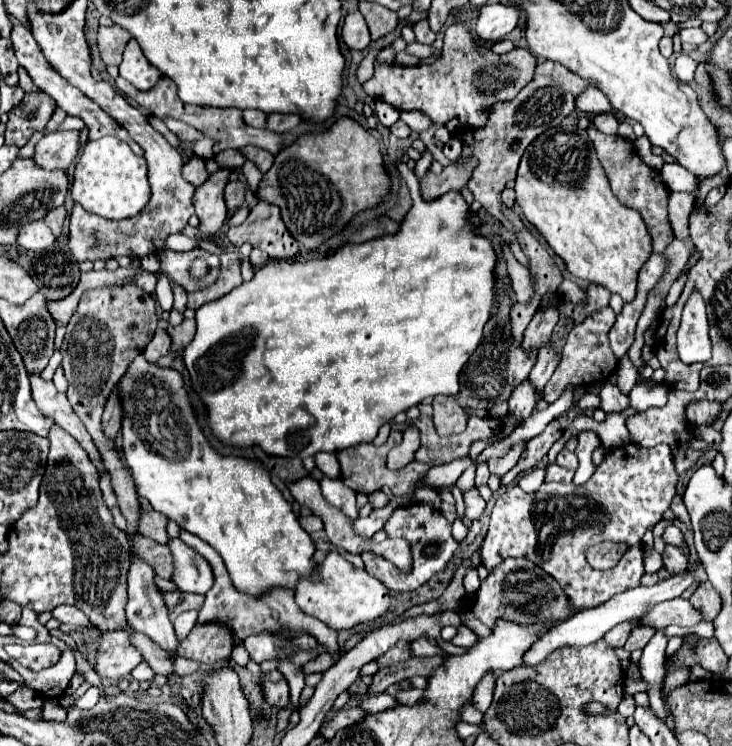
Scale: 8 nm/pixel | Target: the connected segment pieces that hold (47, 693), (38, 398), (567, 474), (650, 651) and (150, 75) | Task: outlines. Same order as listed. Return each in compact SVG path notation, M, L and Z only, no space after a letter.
M38 625L36 631L38 631L38 635L36 635L36 639L32 643L52 643L52 645L60 647L60 651L62 651L60 661L54 667L48 667L46 671L30 671L30 669L24 669L20 663L14 663L12 659L8 663L16 665L14 669L22 675L24 685L30 691L34 691L34 693L38 693L38 695L42 695L46 699L58 699L66 691L66 687L68 687L68 683L70 683L70 679L74 675L74 669L76 669L74 655L70 651L70 647L64 641L52 637L46 631L44 625Z
M30 373L30 385L32 385L32 399L36 401L38 409L46 417L50 417L56 425L66 429L80 443L80 447L90 455L90 459L94 461L94 465L102 473L104 469L100 465L100 453L94 447L88 431L82 425L82 421L74 415L74 411L68 403L67 395L56 391L56 387L50 381L42 379L40 373Z
M556 463L546 465L546 479L544 479L544 483L570 483L572 477L574 477L574 471L562 469Z
M656 631L656 635L648 641L648 645L642 651L640 657L640 675L642 681L648 685L648 697L650 697L650 707L654 711L658 711L658 717L664 721L666 719L666 711L664 711L664 703L662 703L662 683L664 683L664 661L666 661L666 643L668 639L664 637L662 631Z
M130 39L126 49L124 49L124 55L122 55L122 63L120 63L120 75L130 81L134 87L146 91L150 87L156 85L156 81L160 79L160 73L158 69L154 69L148 59L144 57L140 45L136 43L136 39Z

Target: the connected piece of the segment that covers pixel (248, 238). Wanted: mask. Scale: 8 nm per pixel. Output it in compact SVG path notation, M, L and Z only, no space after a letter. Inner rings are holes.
M258 201L242 225L228 229L228 239L232 245L250 243L266 251L272 259L290 259L298 253L300 245L294 241L286 229L280 209L268 201Z

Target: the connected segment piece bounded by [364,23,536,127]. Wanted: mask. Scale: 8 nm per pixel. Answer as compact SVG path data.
M454 23L446 29L440 59L430 65L414 67L376 63L372 79L364 83L364 91L372 99L390 103L398 111L420 111L440 125L458 117L466 127L482 127L490 105L494 105L496 101L514 99L516 93L532 79L534 67L536 59L528 49L516 47L506 55L494 55L490 49L482 49L476 45L468 27L464 27L462 23Z

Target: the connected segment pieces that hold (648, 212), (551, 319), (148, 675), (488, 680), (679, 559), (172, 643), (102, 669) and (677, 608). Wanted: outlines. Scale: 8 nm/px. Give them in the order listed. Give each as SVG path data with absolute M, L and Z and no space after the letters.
M590 123L586 131L588 131L588 137L594 143L596 157L598 157L598 161L602 163L602 167L606 171L606 177L610 181L610 187L612 187L614 195L618 197L620 203L624 203L630 209L636 209L642 215L642 219L648 227L648 233L652 237L652 253L662 253L674 237L672 237L672 231L670 231L670 225L668 225L668 197L670 197L670 191L662 183L660 173L650 169L638 157L636 147L630 141L626 141L622 137L606 139L606 135L600 133L594 127L594 123Z
M542 309L538 311L530 325L526 327L526 333L524 333L524 343L522 347L528 351L540 351L544 345L548 345L550 341L550 335L552 335L552 329L554 325L558 323L558 311L556 309Z
M144 661L132 671L132 677L136 679L136 681L150 681L152 677L154 677L154 671L150 669L150 665L146 665Z
M492 671L484 673L482 681L476 685L476 689L474 689L474 693L472 693L472 705L474 705L480 713L484 713L484 711L490 707L490 703L492 703L494 681L496 681L496 677L494 677Z
M666 545L662 553L662 561L664 561L664 569L670 575L678 575L688 569L688 559L684 557L684 553L678 547L672 547L672 545Z
M132 557L132 565L130 565L130 573L128 573L128 605L126 605L126 619L128 623L146 633L154 643L158 643L162 649L166 649L170 653L172 659L176 659L176 649L180 645L172 621L168 619L168 611L164 605L164 599L160 595L160 589L154 585L154 569L144 563L142 559L134 559Z
M100 633L98 635L98 647L96 647L96 659L94 659L94 671L100 679L122 679L126 677L138 663L142 661L142 655L130 645L126 633Z
M670 599L666 603L656 605L650 613L640 617L644 625L652 625L656 629L664 629L666 625L680 625L680 627L694 627L704 621L702 613L694 609L686 599Z

